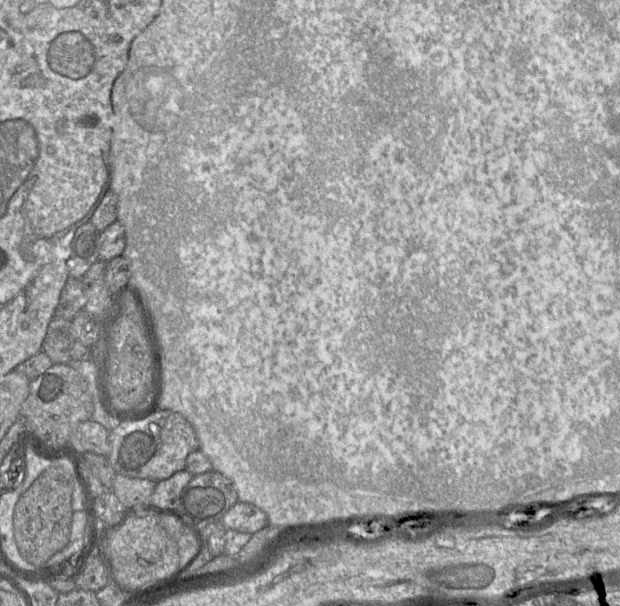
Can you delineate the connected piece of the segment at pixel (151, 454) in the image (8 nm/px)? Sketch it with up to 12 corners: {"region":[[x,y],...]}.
{"region":[[161,409],[109,432],[117,474],[156,482],[199,449],[192,425]]}

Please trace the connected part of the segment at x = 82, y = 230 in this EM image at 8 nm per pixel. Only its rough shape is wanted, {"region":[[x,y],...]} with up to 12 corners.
{"region":[[77,228],[67,260],[70,277],[83,278],[99,260],[99,232]]}

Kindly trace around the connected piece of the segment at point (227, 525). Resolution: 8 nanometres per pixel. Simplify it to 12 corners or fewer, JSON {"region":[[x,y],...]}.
{"region":[[237,501],[220,523],[254,534],[268,524],[258,507]]}

